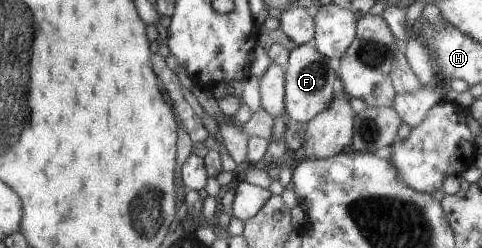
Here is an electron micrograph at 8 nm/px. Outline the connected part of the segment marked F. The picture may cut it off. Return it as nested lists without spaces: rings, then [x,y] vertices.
[[[310,41],[295,46],[289,55],[286,65],[286,117],[304,124],[316,118],[321,111],[332,105],[334,99],[334,83],[339,59],[329,58],[317,50],[315,43]]]

